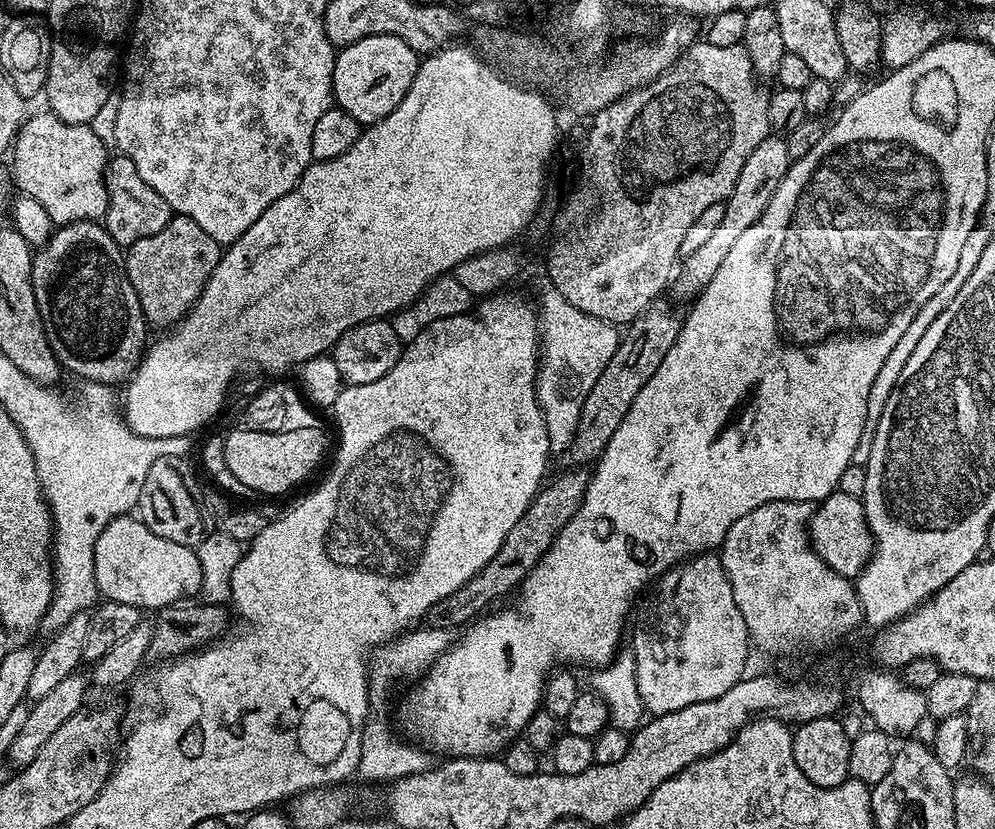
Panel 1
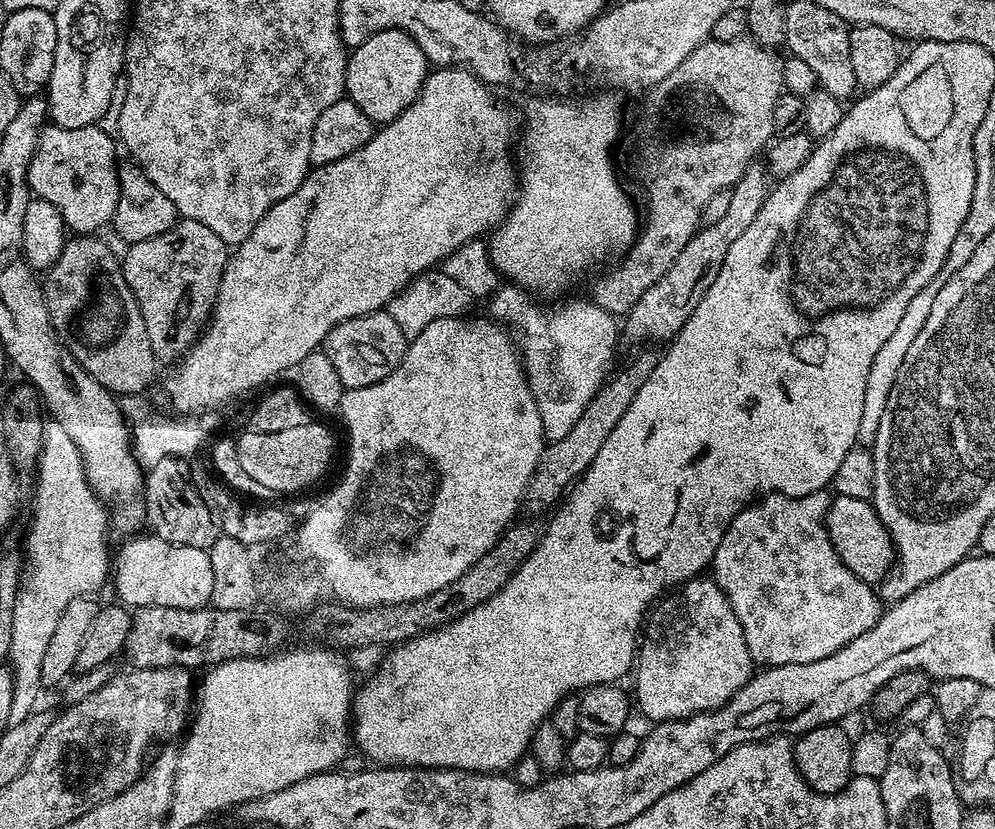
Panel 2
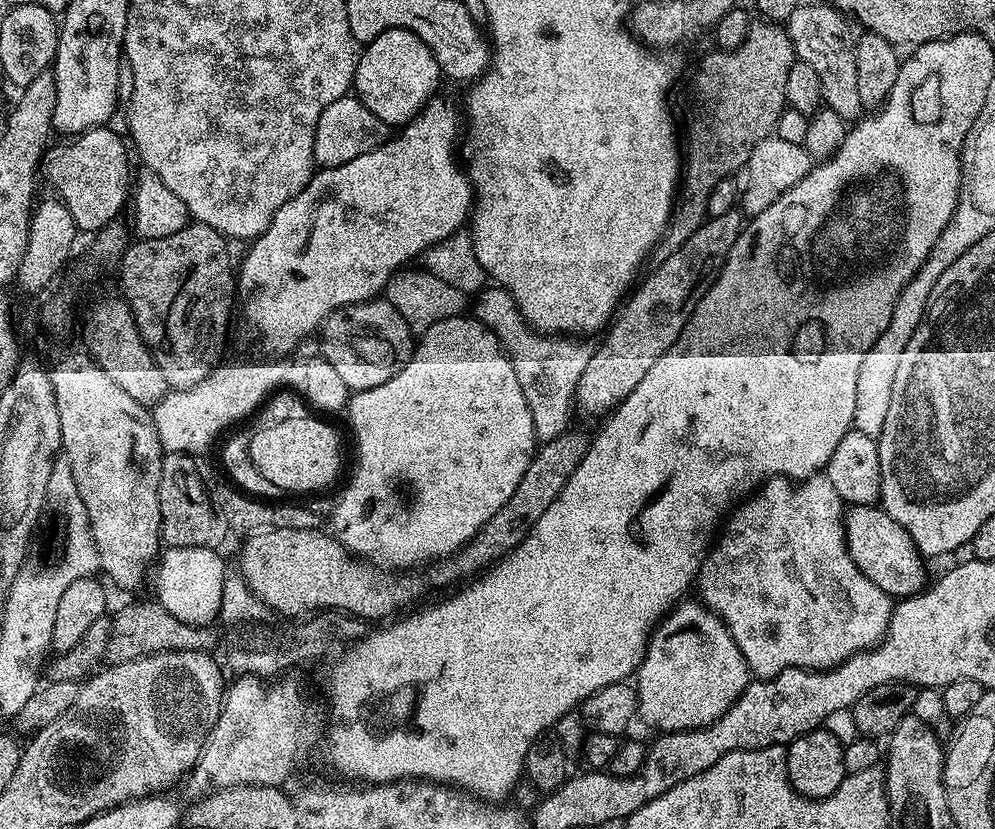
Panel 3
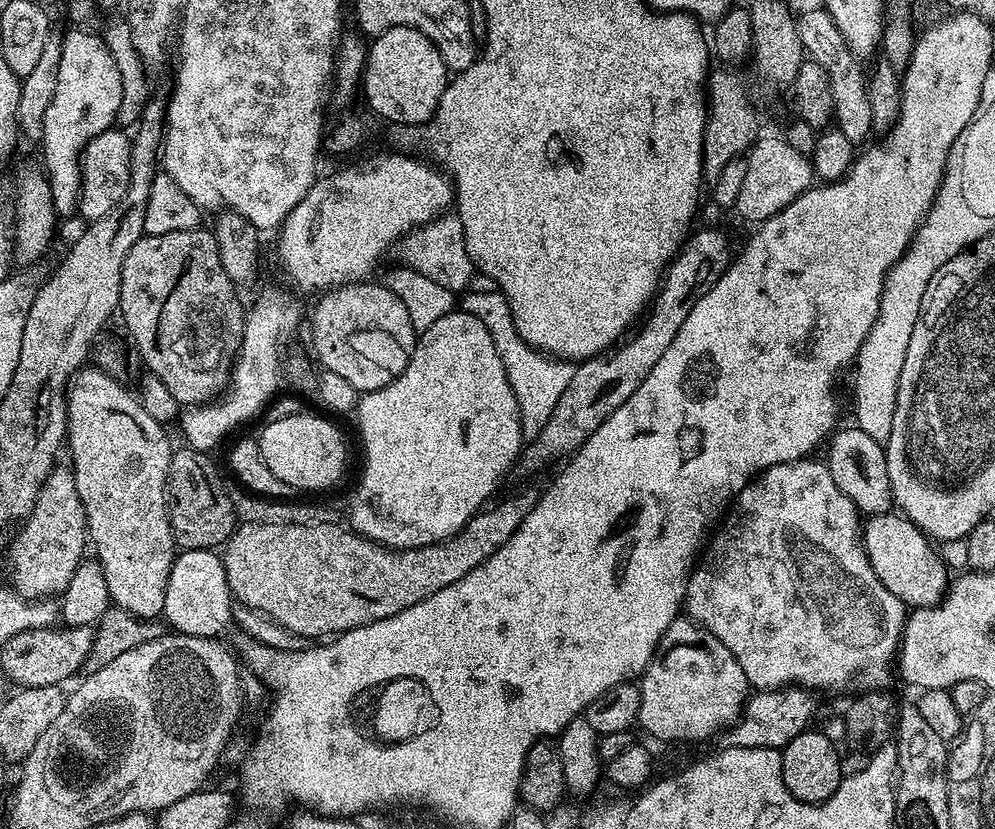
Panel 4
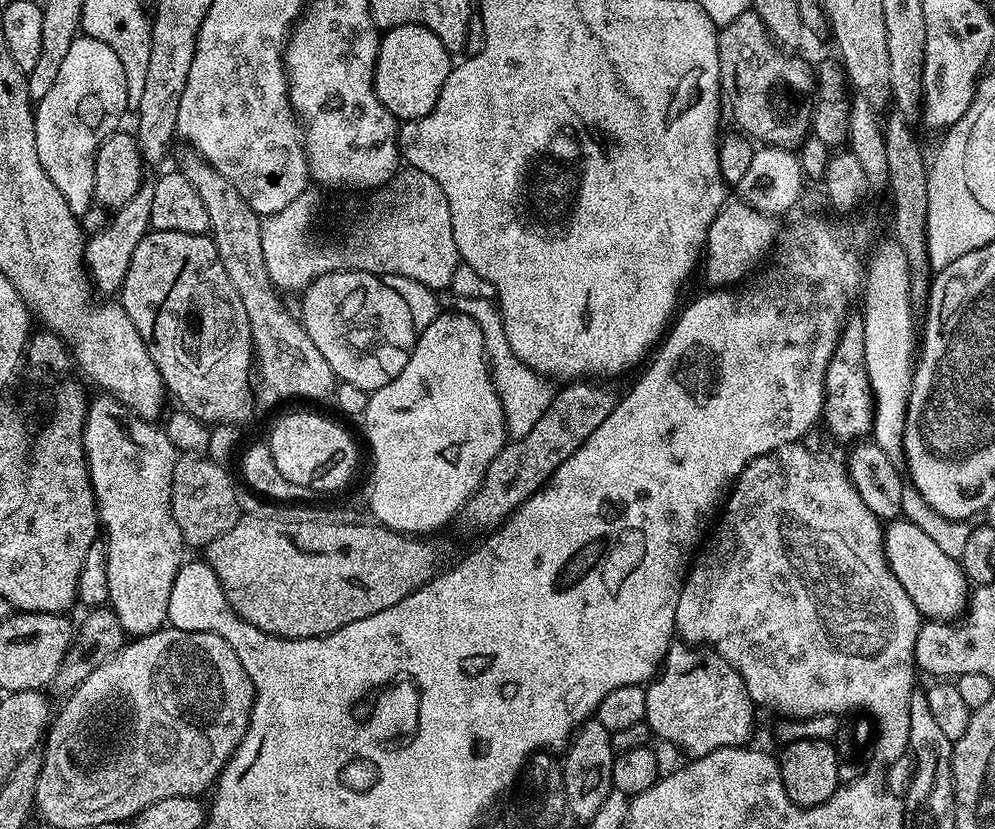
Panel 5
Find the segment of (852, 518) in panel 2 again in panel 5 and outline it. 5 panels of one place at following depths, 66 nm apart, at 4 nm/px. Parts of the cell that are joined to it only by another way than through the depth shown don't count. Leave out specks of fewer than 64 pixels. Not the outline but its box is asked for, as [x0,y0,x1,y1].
[884,518,970,621]

